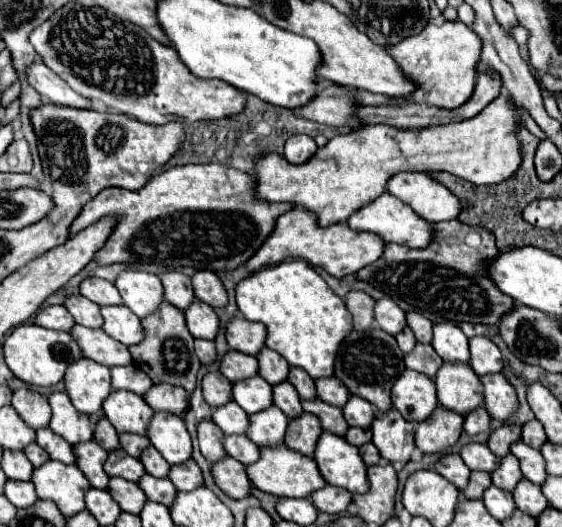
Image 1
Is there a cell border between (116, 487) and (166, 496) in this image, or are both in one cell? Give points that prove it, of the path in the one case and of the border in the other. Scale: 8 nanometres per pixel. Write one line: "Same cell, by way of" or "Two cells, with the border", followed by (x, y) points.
Two cells, with the border (138, 482), (138, 485), (140, 486), (140, 489), (144, 491), (144, 495), (147, 500)

